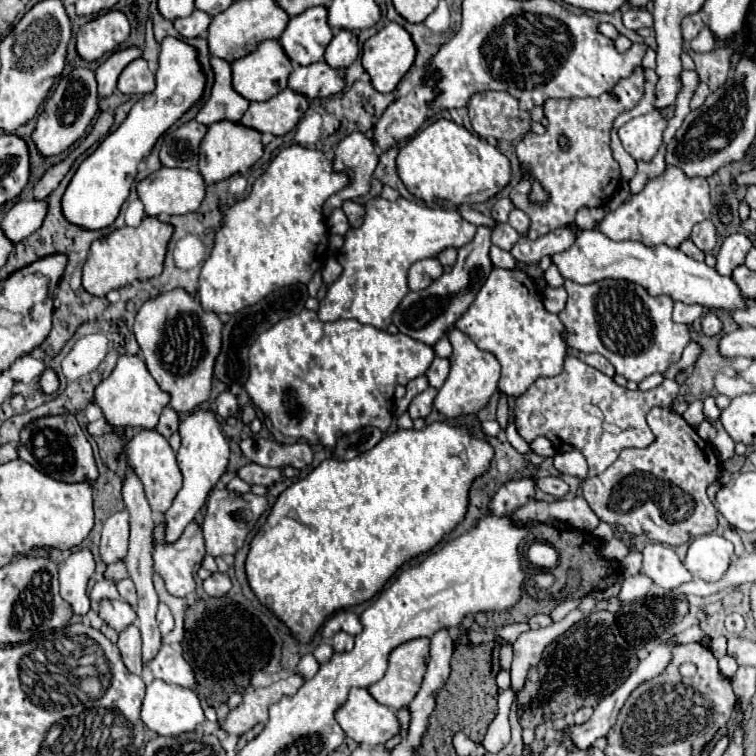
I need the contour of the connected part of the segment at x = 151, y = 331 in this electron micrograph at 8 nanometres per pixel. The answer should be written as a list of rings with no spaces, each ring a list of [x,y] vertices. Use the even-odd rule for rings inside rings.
[[[178,287],[142,303],[134,321],[134,337],[150,375],[170,395],[170,407],[178,415],[188,415],[208,401],[214,363],[222,349],[222,321],[214,311],[206,311],[196,295]]]

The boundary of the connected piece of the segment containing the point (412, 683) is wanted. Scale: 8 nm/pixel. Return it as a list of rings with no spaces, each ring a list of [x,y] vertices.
[[[412,639],[398,645],[388,657],[388,669],[384,677],[368,687],[370,695],[378,703],[394,711],[406,707],[416,697],[422,685],[428,649],[430,649],[428,639]]]

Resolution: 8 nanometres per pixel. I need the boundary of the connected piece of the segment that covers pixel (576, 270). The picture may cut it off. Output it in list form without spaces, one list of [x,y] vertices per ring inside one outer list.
[[[590,229],[582,231],[570,249],[556,253],[550,259],[564,279],[580,285],[596,283],[602,279],[626,279],[642,285],[650,295],[664,293],[682,303],[700,303],[702,307],[726,311],[744,307],[744,297],[740,295],[740,289],[732,277],[724,277],[714,267],[698,263],[692,257],[684,255],[680,249],[670,249],[666,245],[646,249],[638,241],[612,241],[598,229]]]

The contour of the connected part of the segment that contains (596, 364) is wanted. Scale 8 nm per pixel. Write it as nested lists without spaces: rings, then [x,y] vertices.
[[[590,353],[590,355],[580,355],[580,359],[584,361],[584,363],[588,363],[590,367],[594,367],[594,369],[598,369],[598,371],[602,371],[602,373],[606,373],[606,375],[610,375],[610,377],[614,377],[614,367],[612,367],[612,363],[606,359],[606,357],[602,357],[602,355],[598,355],[598,353]]]

